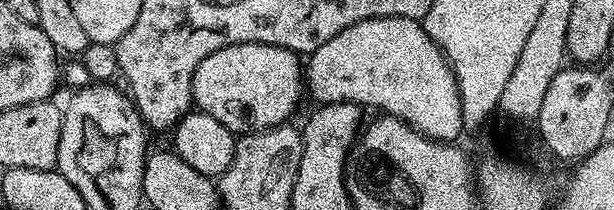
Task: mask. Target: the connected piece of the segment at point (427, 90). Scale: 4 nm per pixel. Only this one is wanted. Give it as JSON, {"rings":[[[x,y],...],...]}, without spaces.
{"rings":[[[376,17],[368,21],[356,21],[356,25],[348,25],[348,29],[344,29],[340,33],[336,33],[336,37],[332,37],[332,41],[324,41],[324,45],[320,45],[320,49],[316,49],[308,56],[308,62],[304,67],[304,87],[315,100],[315,104],[323,103],[357,103],[363,109],[375,107],[375,112],[391,115],[400,121],[404,121],[412,129],[416,129],[420,134],[426,135],[429,139],[435,139],[438,143],[454,143],[458,141],[461,135],[464,135],[464,117],[460,109],[460,93],[456,85],[456,77],[454,70],[450,67],[450,62],[446,60],[442,54],[441,47],[437,47],[428,37],[425,26],[417,19],[409,19],[408,17]]]}

